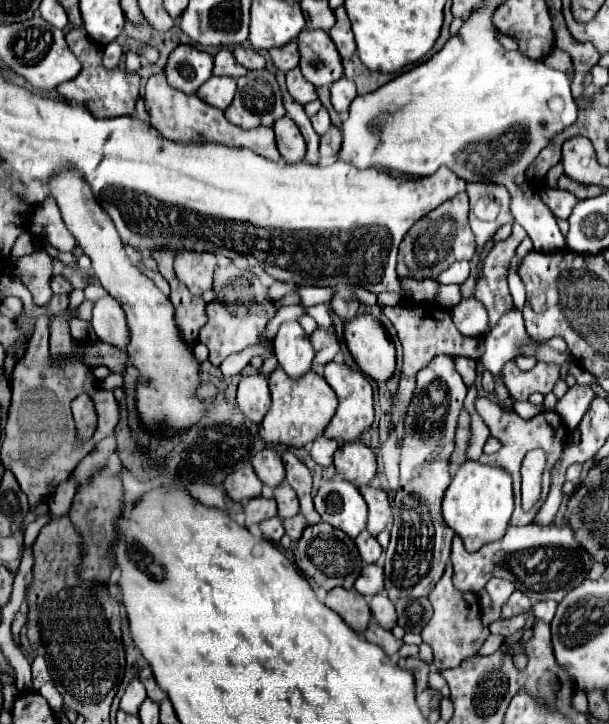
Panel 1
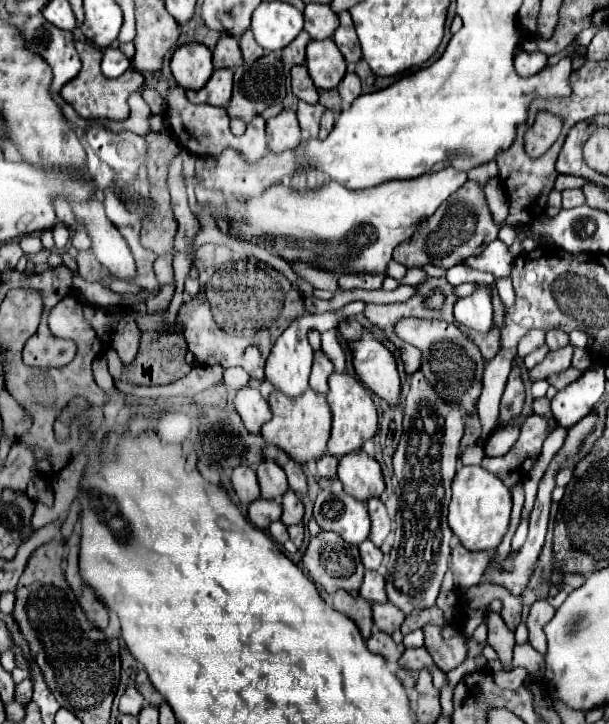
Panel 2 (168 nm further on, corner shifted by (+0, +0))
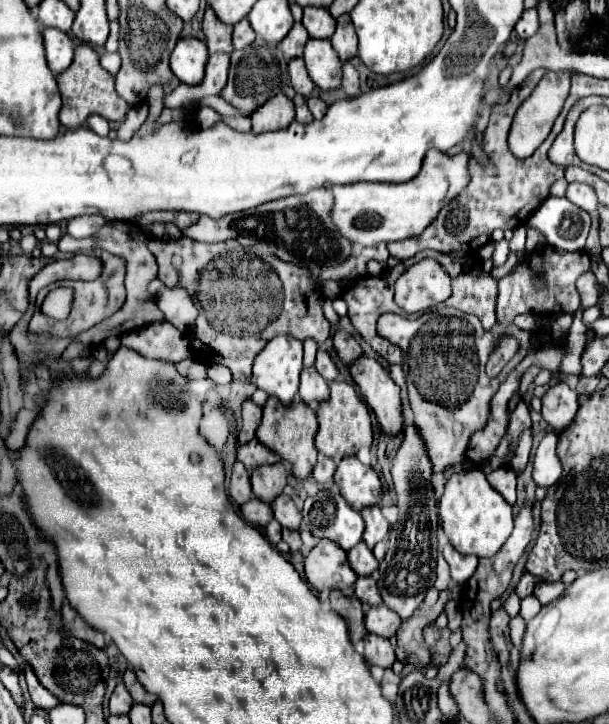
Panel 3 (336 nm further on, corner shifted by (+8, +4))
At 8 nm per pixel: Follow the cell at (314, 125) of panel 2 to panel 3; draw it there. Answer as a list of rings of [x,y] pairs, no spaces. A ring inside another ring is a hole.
[[[302,95],[294,97],[294,105],[296,105],[296,121],[298,123],[310,123],[312,121],[312,113],[308,111],[306,99]]]

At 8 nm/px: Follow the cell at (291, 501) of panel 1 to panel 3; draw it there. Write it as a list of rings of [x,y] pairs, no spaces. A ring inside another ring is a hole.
[[[278,495],[272,501],[272,511],[274,511],[274,519],[286,527],[286,529],[298,529],[300,521],[302,521],[302,513],[296,507],[296,503],[288,497],[288,495]]]

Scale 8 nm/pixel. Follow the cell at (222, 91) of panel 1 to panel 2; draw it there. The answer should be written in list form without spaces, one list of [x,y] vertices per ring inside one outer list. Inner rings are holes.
[[[216,69],[210,81],[198,91],[186,91],[190,103],[208,103],[216,107],[226,107],[232,93],[232,69]]]

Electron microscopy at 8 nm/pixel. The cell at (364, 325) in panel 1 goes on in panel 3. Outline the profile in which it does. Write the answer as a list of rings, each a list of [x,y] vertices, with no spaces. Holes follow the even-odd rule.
[[[362,355],[350,367],[350,373],[364,401],[374,411],[380,429],[388,435],[398,435],[402,431],[400,387],[390,379],[388,371],[376,359]]]

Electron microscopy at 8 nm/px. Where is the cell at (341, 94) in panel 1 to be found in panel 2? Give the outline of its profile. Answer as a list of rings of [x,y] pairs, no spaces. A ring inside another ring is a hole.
[[[348,73],[338,85],[338,93],[344,105],[350,105],[360,95],[360,79],[354,73]]]

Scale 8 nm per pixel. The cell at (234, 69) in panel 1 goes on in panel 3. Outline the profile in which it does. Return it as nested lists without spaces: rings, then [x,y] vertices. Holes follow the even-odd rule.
[[[212,7],[206,9],[204,13],[204,23],[202,23],[204,35],[206,35],[206,45],[210,53],[232,53],[232,27],[226,23],[220,23],[220,19],[216,19],[216,13],[212,11]]]

